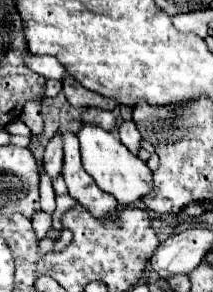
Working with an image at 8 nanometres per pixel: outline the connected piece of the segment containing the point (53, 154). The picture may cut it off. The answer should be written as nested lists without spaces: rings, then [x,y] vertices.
[[[53,136],[49,140],[49,144],[45,146],[45,154],[43,154],[43,166],[45,172],[55,178],[61,174],[61,166],[63,166],[63,140],[61,136]]]

